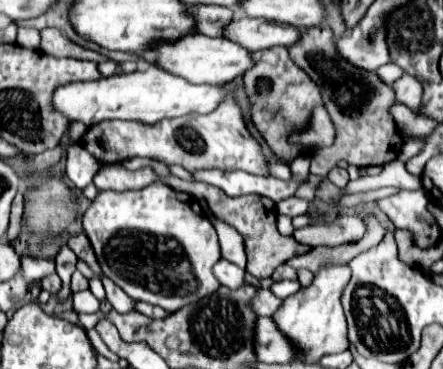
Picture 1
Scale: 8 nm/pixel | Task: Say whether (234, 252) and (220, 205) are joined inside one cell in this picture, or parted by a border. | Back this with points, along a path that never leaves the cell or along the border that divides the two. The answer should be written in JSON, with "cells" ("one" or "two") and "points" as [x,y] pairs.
{"cells":"two","points":[[205,206],[210,207],[210,210],[218,218],[233,226],[242,235],[247,256],[245,269]]}

